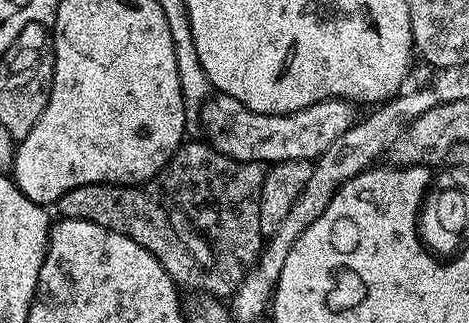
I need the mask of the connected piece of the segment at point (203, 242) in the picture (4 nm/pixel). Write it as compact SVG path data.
M185 142L154 179L139 186L80 186L62 194L54 208L60 211L63 219L94 222L138 242L138 246L150 250L150 254L162 262L181 289L198 288L202 292L209 292L212 298L228 298L252 269L262 251L260 187L264 184L265 171L263 163L232 160L207 143Z

